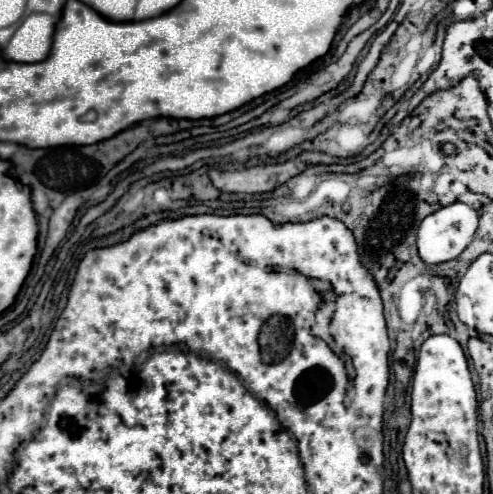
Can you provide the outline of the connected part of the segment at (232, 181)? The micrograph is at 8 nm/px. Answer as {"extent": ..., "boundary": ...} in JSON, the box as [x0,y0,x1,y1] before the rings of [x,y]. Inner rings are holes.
{"extent":[209,152,317,192],"boundary":[[[301,152],[293,160],[285,160],[281,164],[265,164],[265,166],[251,166],[243,170],[209,170],[211,182],[223,192],[267,192],[281,184],[285,184],[291,176],[297,176],[307,166],[317,164],[317,152]]]}

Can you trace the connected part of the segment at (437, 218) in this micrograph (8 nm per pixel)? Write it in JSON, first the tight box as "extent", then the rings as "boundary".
{"extent":[417,202,477,264],"boundary":[[[463,202],[443,206],[435,214],[429,214],[419,226],[417,248],[419,248],[421,260],[427,264],[439,264],[439,262],[457,258],[467,248],[467,244],[473,240],[475,230],[477,230],[477,212],[471,206]]]}

